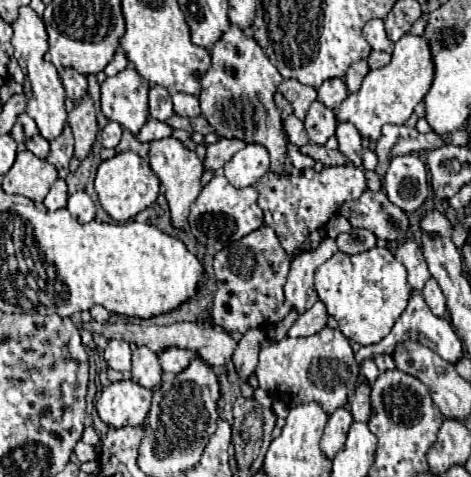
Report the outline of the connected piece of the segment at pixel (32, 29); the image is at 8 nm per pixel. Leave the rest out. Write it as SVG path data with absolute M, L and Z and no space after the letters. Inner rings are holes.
M21 7L17 13L17 19L11 23L13 27L13 47L15 47L15 59L19 61L21 69L25 71L25 93L29 97L27 101L27 115L37 123L39 133L47 139L53 141L55 137L61 135L65 123L67 123L67 111L65 111L65 89L61 85L61 79L57 75L57 69L53 63L47 63L43 57L49 49L49 37L45 33L43 19L29 7Z

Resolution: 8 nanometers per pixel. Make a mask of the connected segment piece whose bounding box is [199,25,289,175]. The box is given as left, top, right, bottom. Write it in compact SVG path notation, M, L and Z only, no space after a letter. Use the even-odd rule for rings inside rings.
M231 25L231 29L211 49L211 67L201 77L199 95L203 117L215 129L215 135L221 139L241 139L245 143L263 145L269 151L271 171L277 175L285 175L289 143L275 103L275 93L281 81L281 73L265 57L255 39L245 37L239 27Z

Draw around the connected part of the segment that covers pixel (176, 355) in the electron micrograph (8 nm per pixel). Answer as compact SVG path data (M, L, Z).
M167 347L157 357L159 357L159 363L161 363L165 373L175 373L177 375L191 363L193 353L189 349L181 349L181 347Z

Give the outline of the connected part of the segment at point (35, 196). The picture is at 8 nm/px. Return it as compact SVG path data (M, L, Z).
M19 151L13 167L3 177L3 191L23 195L31 201L43 201L57 179L57 169L31 151Z

